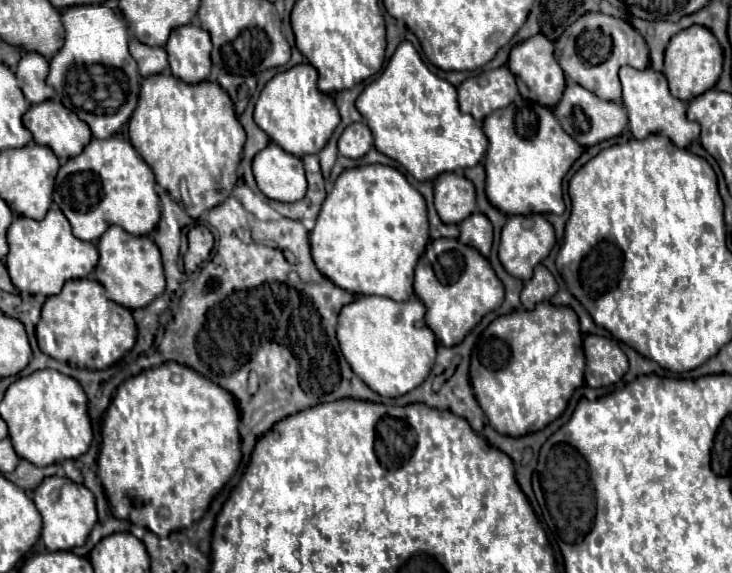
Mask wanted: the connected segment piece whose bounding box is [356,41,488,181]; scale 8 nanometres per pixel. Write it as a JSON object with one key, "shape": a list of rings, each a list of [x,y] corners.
{"shape":[[[402,41],[386,69],[366,85],[356,99],[356,109],[368,121],[374,147],[398,161],[418,181],[434,179],[444,171],[474,167],[488,147],[482,127],[476,125],[472,115],[460,111],[454,85],[436,77],[424,65],[410,41]]]}

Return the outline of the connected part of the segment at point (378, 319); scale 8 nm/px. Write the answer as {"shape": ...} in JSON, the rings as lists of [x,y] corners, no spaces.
{"shape":[[[360,295],[340,309],[336,339],[352,371],[376,393],[400,397],[418,387],[436,361],[436,337],[424,323],[426,307],[418,297],[392,301],[388,297]]]}

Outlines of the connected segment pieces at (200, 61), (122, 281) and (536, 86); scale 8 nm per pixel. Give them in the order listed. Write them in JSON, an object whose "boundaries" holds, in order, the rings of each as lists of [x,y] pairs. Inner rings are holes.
{"boundaries":[[[[182,25],[174,29],[166,43],[172,75],[184,83],[200,83],[210,75],[212,41],[208,31],[198,25]]],[[[110,225],[106,233],[98,239],[98,253],[100,253],[100,261],[96,265],[94,277],[104,285],[108,299],[116,301],[126,309],[138,309],[138,307],[146,307],[158,295],[164,293],[166,279],[164,279],[162,257],[152,237],[130,235],[118,225]]],[[[544,35],[530,37],[530,39],[518,43],[516,47],[512,47],[510,59],[508,59],[508,69],[516,75],[516,83],[518,83],[522,97],[536,101],[540,105],[546,105],[546,107],[554,107],[560,101],[564,87],[566,87],[564,71],[560,69],[558,61],[556,61],[552,41],[548,41]]]]}

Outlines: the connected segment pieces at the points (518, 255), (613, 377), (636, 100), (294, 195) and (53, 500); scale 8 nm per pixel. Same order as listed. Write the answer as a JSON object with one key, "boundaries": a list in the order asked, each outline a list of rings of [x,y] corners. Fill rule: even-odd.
{"boundaries":[[[[532,213],[532,215],[510,215],[506,225],[502,227],[502,235],[500,235],[500,247],[498,247],[498,257],[500,263],[504,265],[504,269],[522,279],[528,281],[532,277],[534,267],[550,253],[550,249],[554,247],[554,227],[550,225],[550,221],[540,215],[540,213]]],[[[600,335],[584,337],[584,355],[586,355],[586,383],[590,387],[606,387],[618,383],[626,369],[628,359],[620,345],[614,339]]],[[[620,67],[620,83],[622,83],[622,103],[628,111],[628,127],[636,139],[644,139],[652,133],[666,135],[676,147],[688,147],[700,135],[700,125],[696,121],[686,119],[686,103],[672,97],[668,91],[666,77],[652,67],[634,69]]],[[[272,143],[264,153],[256,153],[254,177],[258,189],[274,201],[294,203],[306,195],[306,171],[302,159],[286,153],[280,145]]],[[[46,477],[34,489],[34,503],[42,515],[42,541],[50,551],[68,551],[72,547],[84,545],[96,523],[96,503],[90,489],[68,477]]]]}

